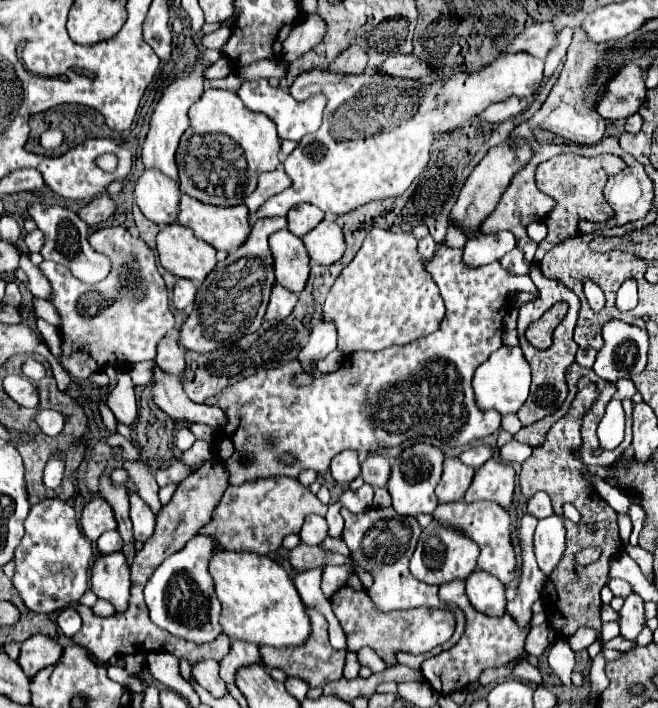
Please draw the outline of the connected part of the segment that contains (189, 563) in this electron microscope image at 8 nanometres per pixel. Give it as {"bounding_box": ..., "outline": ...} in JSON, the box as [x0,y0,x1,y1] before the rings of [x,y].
{"bounding_box":[144,537,220,643],"outline":[[[192,537],[184,549],[170,555],[146,583],[144,595],[150,609],[150,619],[168,633],[192,643],[210,643],[220,633],[220,601],[216,599],[212,577],[208,575],[208,559],[214,553],[212,537]]]}

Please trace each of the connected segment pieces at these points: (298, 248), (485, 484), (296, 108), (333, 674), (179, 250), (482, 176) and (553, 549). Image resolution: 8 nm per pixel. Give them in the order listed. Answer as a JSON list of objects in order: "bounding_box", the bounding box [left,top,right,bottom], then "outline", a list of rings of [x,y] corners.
[{"bounding_box":[270,229,310,293],"outline":[[[284,229],[272,235],[270,247],[274,255],[276,281],[288,291],[300,293],[310,275],[310,257],[302,239]]]},{"bounding_box":[464,459,516,509],"outline":[[[490,459],[480,467],[474,475],[474,481],[470,489],[466,491],[464,501],[472,503],[476,499],[492,499],[500,507],[508,509],[512,503],[514,495],[514,485],[516,485],[516,471],[512,465]]]},{"bounding_box":[238,79,326,141],"outline":[[[258,79],[258,81],[250,81],[244,83],[238,91],[238,97],[242,99],[242,103],[250,109],[250,111],[260,111],[266,117],[270,117],[276,127],[278,127],[278,135],[280,139],[290,139],[290,141],[300,141],[304,135],[308,133],[316,133],[318,127],[322,125],[322,117],[324,117],[324,109],[326,109],[326,98],[322,93],[313,95],[306,101],[296,101],[292,95],[288,95],[282,89],[274,89],[268,85],[268,79]]]},{"bounding_box":[260,607,346,687],"outline":[[[306,607],[306,613],[308,613],[310,625],[312,625],[310,637],[300,647],[294,647],[294,649],[292,647],[280,647],[280,649],[276,649],[276,647],[260,647],[260,659],[270,669],[280,667],[286,675],[306,679],[306,683],[310,687],[324,687],[328,681],[342,677],[346,651],[336,651],[336,649],[330,647],[330,643],[328,643],[328,623],[326,623],[322,613],[318,613],[316,609],[310,609],[310,607]]]},{"bounding_box":[156,223,216,281],"outline":[[[180,223],[164,227],[158,233],[156,243],[162,267],[176,277],[204,281],[216,265],[216,249],[196,239],[192,231]]]},{"bounding_box":[452,139,534,235],"outline":[[[506,139],[486,153],[486,157],[478,163],[478,167],[466,179],[466,183],[458,195],[458,201],[452,209],[452,219],[456,219],[456,223],[460,223],[460,227],[464,227],[466,235],[476,231],[478,225],[486,219],[486,215],[490,215],[494,211],[496,203],[500,201],[502,193],[506,191],[506,187],[510,185],[514,175],[528,165],[532,155],[534,155],[534,151],[526,139],[514,139],[514,141]]]},{"bounding_box":[534,515,566,575],"outline":[[[550,515],[538,521],[536,533],[534,533],[534,553],[538,559],[538,567],[546,575],[550,575],[562,559],[562,553],[566,549],[564,533],[566,533],[564,523],[556,515]]]}]

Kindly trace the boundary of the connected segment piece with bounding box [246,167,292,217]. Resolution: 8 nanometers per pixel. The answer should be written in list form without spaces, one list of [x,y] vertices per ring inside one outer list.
[[[278,167],[278,169],[272,171],[272,173],[260,175],[256,191],[254,191],[252,195],[248,195],[248,199],[246,199],[246,207],[250,209],[250,215],[254,217],[256,211],[258,211],[270,197],[282,193],[282,191],[288,189],[290,185],[292,185],[292,181],[290,181],[290,177],[284,173],[282,167]]]

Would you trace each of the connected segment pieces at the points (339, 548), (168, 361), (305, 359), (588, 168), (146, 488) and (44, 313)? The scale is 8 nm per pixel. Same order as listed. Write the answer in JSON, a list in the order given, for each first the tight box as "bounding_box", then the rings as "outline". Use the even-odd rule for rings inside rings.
[{"bounding_box":[323,536,350,557],"outline":[[[327,536],[326,539],[323,541],[323,546],[325,549],[340,552],[340,554],[349,557],[350,550],[348,549],[347,545],[344,543],[343,539],[340,538],[331,538]]]},{"bounding_box":[156,335,184,375],"outline":[[[170,335],[162,337],[158,343],[158,355],[156,363],[174,375],[180,375],[184,371],[184,349],[178,345],[178,341]]]},{"bounding_box":[298,321,336,367],"outline":[[[318,321],[312,329],[310,341],[306,347],[302,347],[298,359],[304,363],[304,367],[310,367],[310,363],[324,359],[330,351],[336,349],[336,325],[332,321]]]},{"bounding_box":[534,153,626,263],"outline":[[[565,153],[552,157],[550,161],[542,163],[536,171],[536,185],[540,191],[556,199],[554,211],[548,215],[546,225],[548,225],[548,235],[538,243],[534,263],[538,263],[554,245],[560,241],[578,235],[578,221],[589,220],[592,222],[606,221],[612,217],[612,207],[606,203],[602,191],[608,181],[608,177],[618,175],[626,163],[618,155],[596,155],[596,157],[582,157],[574,153]],[[582,197],[582,201],[580,201]]]},{"bounding_box":[123,461,162,514],"outline":[[[138,461],[123,463],[123,468],[135,483],[140,497],[157,514],[162,508],[162,505],[158,499],[159,486],[150,469]]]},{"bounding_box":[32,297,61,328],"outline":[[[33,297],[32,305],[35,315],[46,320],[56,328],[59,328],[61,320],[54,306],[45,300]]]}]

